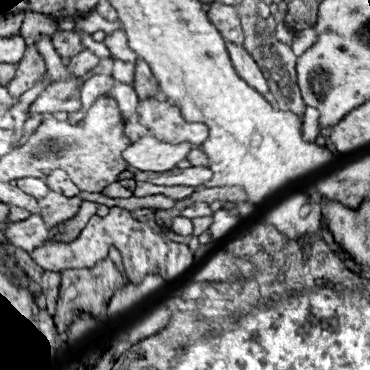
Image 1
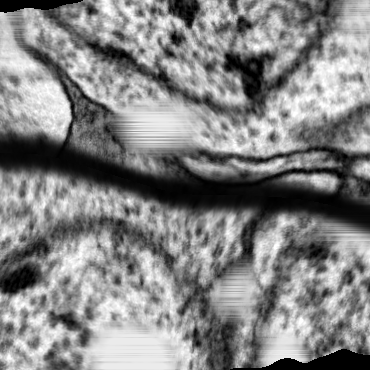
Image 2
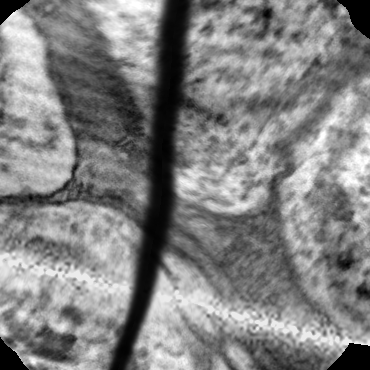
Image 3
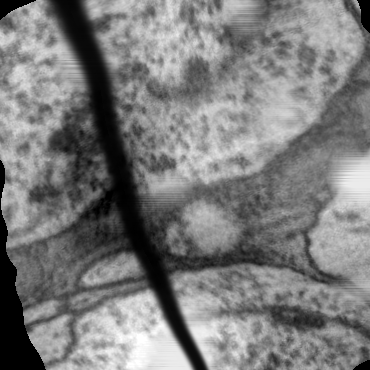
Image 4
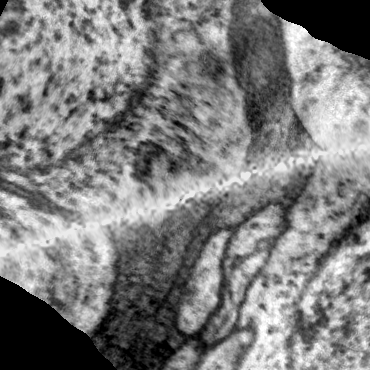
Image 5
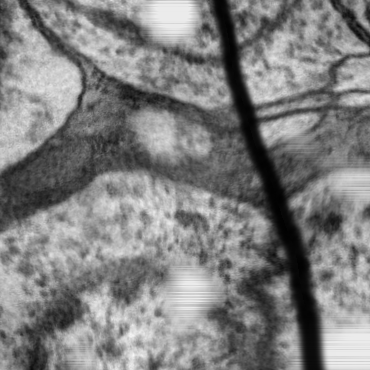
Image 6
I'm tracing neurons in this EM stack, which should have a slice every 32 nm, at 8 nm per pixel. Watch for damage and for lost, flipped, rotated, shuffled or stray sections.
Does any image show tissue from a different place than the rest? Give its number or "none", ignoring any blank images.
1

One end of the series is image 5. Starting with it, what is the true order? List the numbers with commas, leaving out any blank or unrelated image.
5, 2, 3, 6, 4

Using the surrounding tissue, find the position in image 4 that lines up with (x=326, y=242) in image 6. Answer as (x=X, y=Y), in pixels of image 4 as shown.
(x=34, y=177)

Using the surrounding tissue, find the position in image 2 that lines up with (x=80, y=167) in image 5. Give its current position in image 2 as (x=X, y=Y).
(x=196, y=256)

